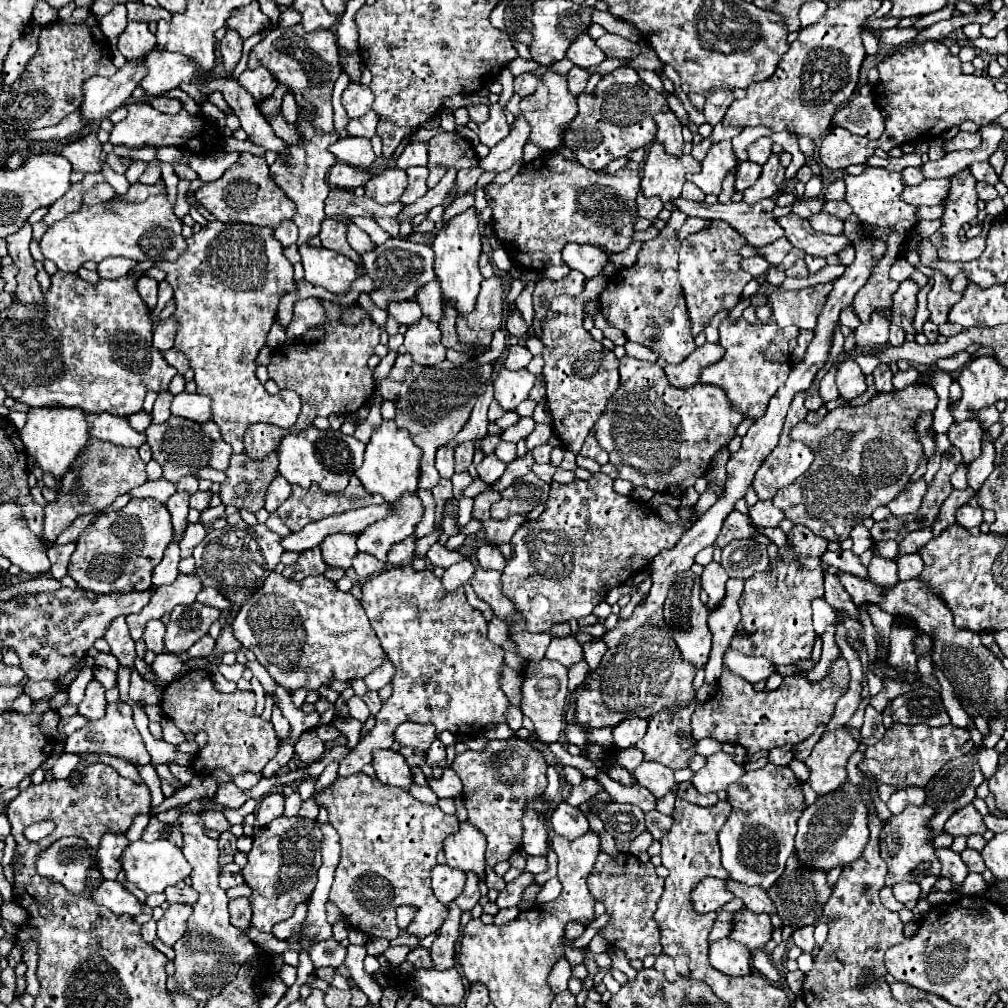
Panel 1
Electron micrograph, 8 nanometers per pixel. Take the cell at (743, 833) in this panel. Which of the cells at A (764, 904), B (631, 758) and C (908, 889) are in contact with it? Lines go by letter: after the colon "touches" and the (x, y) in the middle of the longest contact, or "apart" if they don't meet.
A: touches (748, 884)
B: apart
C: apart

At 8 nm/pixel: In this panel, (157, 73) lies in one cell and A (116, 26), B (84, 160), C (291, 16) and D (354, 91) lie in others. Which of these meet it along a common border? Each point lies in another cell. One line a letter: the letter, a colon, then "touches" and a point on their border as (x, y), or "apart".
A: apart
B: apart
C: apart
D: apart

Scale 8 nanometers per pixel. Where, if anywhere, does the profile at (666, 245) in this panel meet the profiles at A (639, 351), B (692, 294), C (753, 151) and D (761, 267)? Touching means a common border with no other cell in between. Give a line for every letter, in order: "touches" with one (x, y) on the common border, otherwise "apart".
A: touches (645, 346)
B: touches (683, 290)
C: apart
D: apart

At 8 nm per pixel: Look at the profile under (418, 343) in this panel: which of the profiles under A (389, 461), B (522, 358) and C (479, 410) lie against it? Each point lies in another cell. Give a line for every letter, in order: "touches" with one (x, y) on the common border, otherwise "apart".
A: apart
B: apart
C: apart

